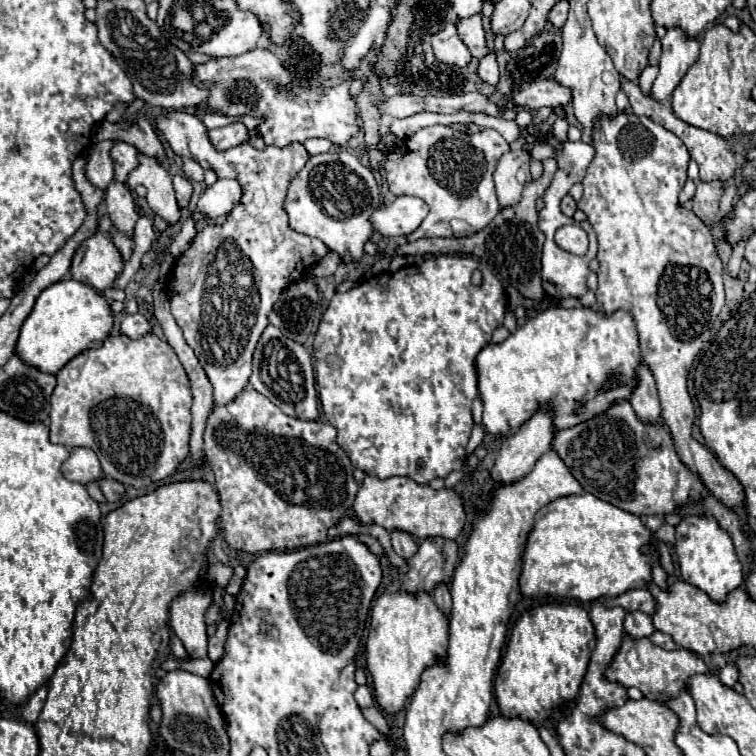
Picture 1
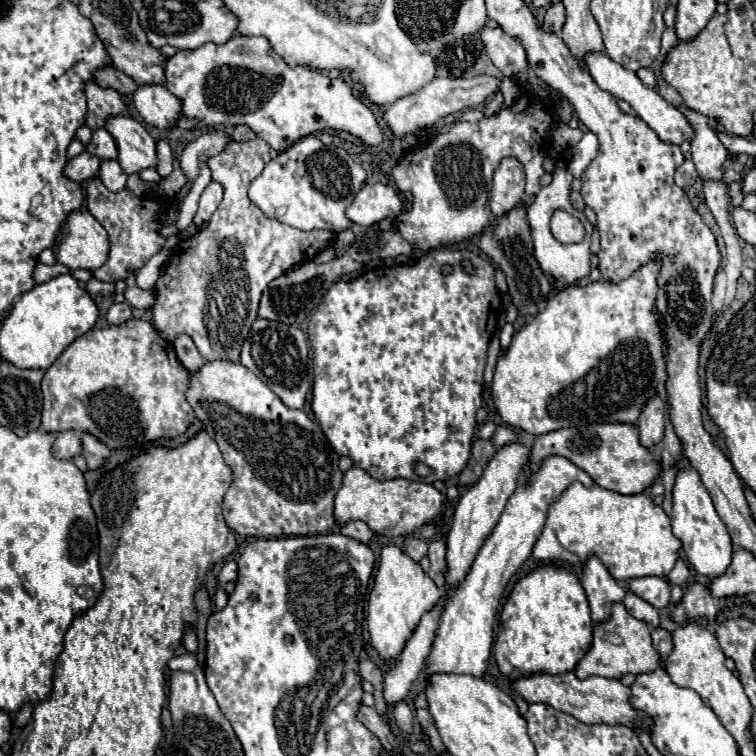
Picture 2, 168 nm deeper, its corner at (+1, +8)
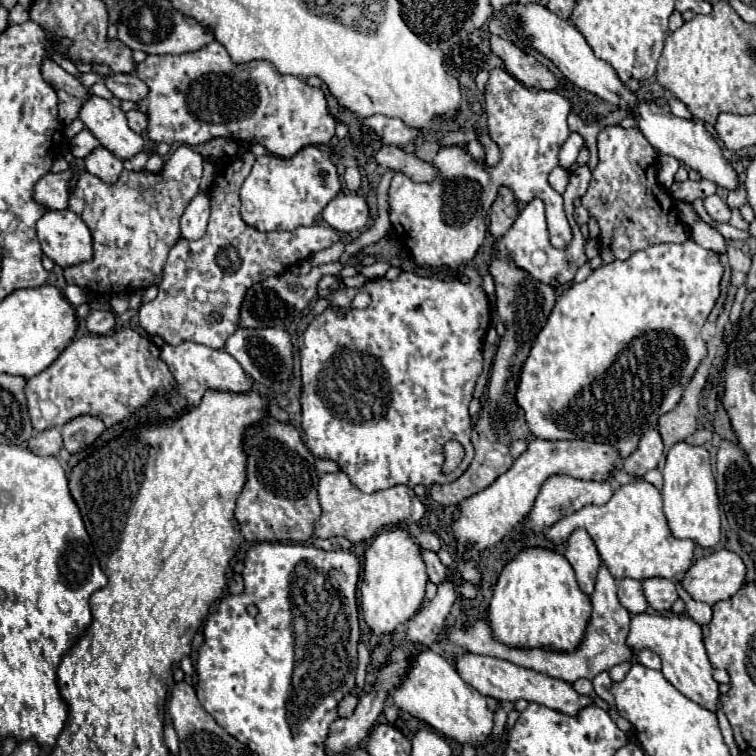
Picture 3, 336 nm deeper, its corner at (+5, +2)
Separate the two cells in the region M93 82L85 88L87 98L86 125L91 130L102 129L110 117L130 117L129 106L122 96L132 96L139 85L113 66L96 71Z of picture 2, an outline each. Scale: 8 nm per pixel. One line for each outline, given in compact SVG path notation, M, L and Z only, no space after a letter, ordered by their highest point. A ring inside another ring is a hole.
M113 66L104 67L96 71L93 80L103 89L114 89L121 95L132 96L139 85L136 85L128 75Z
M95 81L85 88L87 98L86 125L91 130L102 129L110 117L130 117L129 106L122 101L122 96L114 89L103 89Z

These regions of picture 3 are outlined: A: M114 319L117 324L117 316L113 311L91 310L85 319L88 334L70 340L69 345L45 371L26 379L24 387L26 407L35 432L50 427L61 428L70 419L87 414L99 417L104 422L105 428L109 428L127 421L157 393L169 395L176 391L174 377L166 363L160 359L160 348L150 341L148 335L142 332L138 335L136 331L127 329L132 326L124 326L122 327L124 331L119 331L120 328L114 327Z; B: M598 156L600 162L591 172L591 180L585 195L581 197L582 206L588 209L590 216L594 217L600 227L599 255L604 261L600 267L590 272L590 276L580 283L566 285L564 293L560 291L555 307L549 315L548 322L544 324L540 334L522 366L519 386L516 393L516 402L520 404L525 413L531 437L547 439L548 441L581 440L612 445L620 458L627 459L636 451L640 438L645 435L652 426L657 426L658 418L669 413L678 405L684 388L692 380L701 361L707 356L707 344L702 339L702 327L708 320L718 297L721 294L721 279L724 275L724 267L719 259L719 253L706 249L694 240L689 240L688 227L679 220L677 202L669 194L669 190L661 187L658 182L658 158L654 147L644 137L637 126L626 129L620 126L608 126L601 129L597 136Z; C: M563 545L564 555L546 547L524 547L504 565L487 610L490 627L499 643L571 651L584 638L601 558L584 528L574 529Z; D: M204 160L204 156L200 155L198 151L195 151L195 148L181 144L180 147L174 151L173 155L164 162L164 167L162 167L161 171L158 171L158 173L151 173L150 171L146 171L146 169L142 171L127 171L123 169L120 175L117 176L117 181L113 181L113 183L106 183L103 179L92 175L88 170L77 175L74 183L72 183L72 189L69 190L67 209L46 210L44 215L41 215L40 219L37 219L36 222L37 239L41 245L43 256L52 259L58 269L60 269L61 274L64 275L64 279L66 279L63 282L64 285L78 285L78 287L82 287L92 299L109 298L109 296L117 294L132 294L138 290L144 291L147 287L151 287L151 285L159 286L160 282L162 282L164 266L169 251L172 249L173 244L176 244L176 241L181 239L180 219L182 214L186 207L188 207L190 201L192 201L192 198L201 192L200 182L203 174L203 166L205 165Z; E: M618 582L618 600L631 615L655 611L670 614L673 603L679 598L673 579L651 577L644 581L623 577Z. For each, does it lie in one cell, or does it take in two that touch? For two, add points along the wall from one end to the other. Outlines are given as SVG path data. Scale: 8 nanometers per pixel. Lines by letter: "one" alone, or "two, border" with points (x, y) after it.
A: two, border (116, 330), (106, 334), (88, 333)
B: two, border (688, 240), (649, 244), (640, 250), (633, 251), (626, 258), (612, 260), (603, 264)
C: two, border (564, 555), (571, 564), (579, 586), (590, 596)
D: two, border (67, 209), (77, 214), (87, 227), (92, 253), (90, 258), (66, 266), (61, 271)
E: two, border (642, 581), (643, 595), (650, 610)

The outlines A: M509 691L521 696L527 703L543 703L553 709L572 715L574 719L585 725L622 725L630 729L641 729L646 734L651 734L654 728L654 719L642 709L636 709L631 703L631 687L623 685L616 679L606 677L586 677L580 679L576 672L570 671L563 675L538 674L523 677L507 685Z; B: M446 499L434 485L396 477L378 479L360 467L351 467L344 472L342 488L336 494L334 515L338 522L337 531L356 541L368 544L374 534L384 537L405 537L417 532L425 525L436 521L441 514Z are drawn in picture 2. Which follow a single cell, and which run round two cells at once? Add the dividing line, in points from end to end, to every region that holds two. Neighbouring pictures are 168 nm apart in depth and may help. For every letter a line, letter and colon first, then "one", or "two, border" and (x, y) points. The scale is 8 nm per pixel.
A: one
B: two, border (340, 525), (349, 520), (357, 519), (361, 520), (374, 533)

